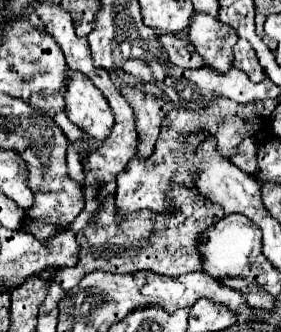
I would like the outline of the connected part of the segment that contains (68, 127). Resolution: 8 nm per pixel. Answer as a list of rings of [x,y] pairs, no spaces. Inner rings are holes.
[[[60,111],[60,113],[56,113],[54,115],[54,121],[58,123],[58,127],[64,131],[64,135],[70,139],[70,145],[74,145],[74,141],[78,141],[78,139],[82,139],[84,137],[84,133],[66,117],[66,113],[64,111]]]

